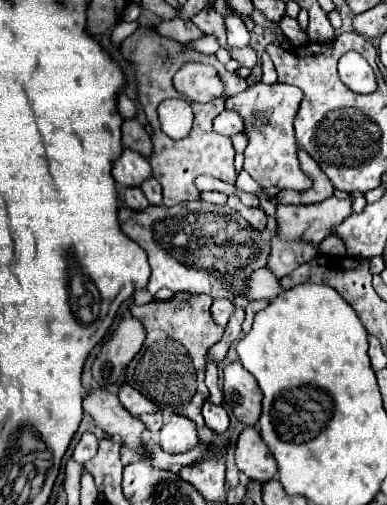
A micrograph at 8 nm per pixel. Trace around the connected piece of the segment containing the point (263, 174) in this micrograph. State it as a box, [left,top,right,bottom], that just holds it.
[225,82,311,196]

